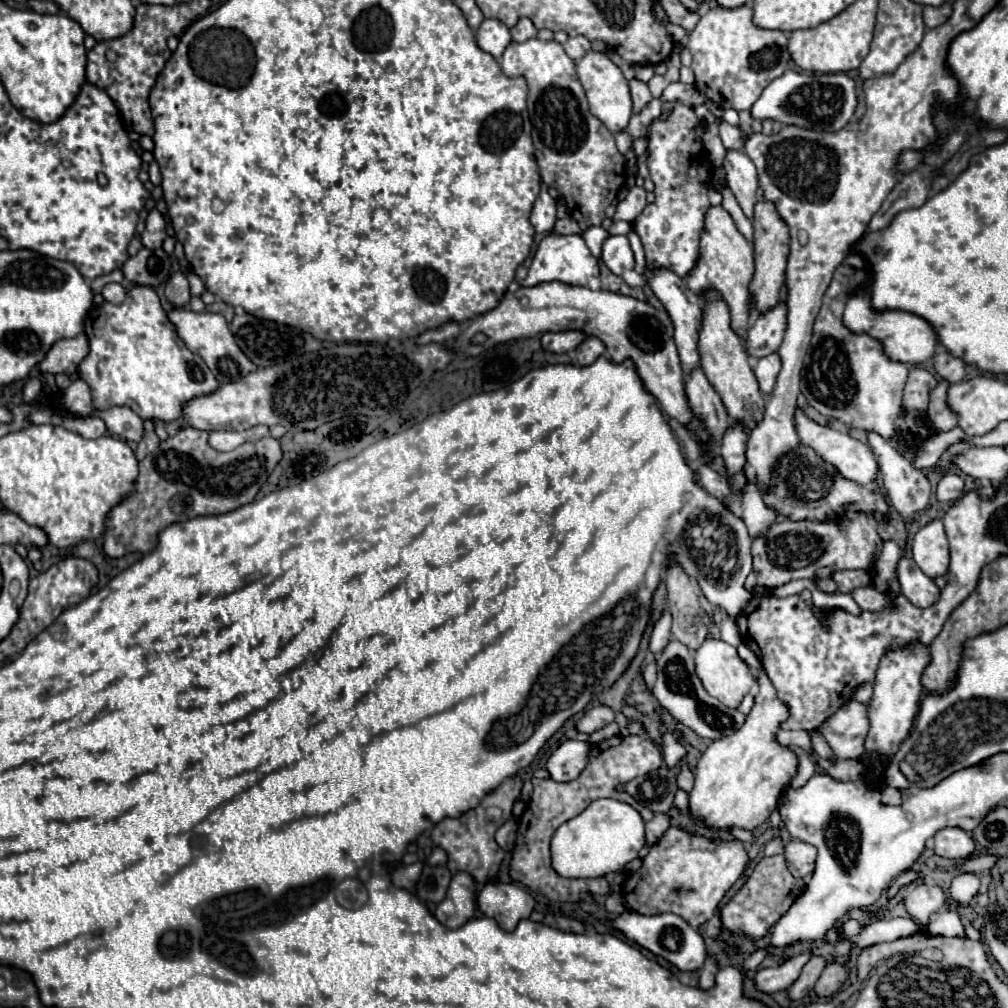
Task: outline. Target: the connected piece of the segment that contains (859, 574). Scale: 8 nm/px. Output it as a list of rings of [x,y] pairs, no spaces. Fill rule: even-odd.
[[[844,569],[832,573],[838,593],[852,593],[852,589],[872,585],[872,571],[870,569]]]

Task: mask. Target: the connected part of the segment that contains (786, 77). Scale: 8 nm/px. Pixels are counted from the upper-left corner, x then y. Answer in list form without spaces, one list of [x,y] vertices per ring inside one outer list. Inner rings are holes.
[[[786,71],[782,77],[766,85],[764,93],[756,99],[750,113],[758,121],[772,119],[782,125],[800,125],[802,129],[828,129],[830,133],[836,133],[836,129],[848,125],[856,111],[856,105],[856,85],[846,73],[804,75],[798,71]]]

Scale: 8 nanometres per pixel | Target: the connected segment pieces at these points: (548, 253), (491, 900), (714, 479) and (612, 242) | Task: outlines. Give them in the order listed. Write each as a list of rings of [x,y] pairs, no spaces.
[[[550,233],[546,235],[536,253],[534,253],[534,259],[530,263],[530,269],[528,269],[528,275],[526,279],[522,281],[522,285],[526,287],[534,287],[534,285],[540,285],[540,283],[548,283],[548,281],[562,281],[562,283],[568,283],[568,285],[580,285],[584,287],[588,283],[588,277],[594,277],[598,275],[598,259],[594,259],[582,239],[582,235],[558,235],[558,233]]]
[[[499,881],[488,882],[488,885],[478,893],[478,909],[486,915],[492,917],[504,931],[512,931],[516,923],[522,919],[528,919],[532,909],[534,909],[534,899],[532,895],[521,885],[516,883],[502,883]]]
[[[702,465],[698,469],[698,481],[710,495],[714,495],[718,499],[724,499],[730,493],[730,481],[706,465]]]
[[[612,235],[602,245],[602,261],[614,275],[622,275],[626,269],[634,269],[634,253],[626,235]]]

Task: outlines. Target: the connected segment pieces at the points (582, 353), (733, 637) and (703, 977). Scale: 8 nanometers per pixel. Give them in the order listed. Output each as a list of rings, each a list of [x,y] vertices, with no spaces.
[[[586,337],[578,349],[576,349],[576,359],[580,365],[592,365],[600,355],[604,355],[606,347],[598,337]]]
[[[724,619],[722,621],[722,627],[720,627],[720,639],[738,647],[742,641],[740,641],[740,633],[738,633],[738,627],[736,627],[736,621],[734,619]]]
[[[708,955],[706,957],[706,963],[700,969],[700,987],[702,989],[710,989],[714,985],[716,971],[718,971],[718,963],[716,963],[716,959],[712,955]]]

